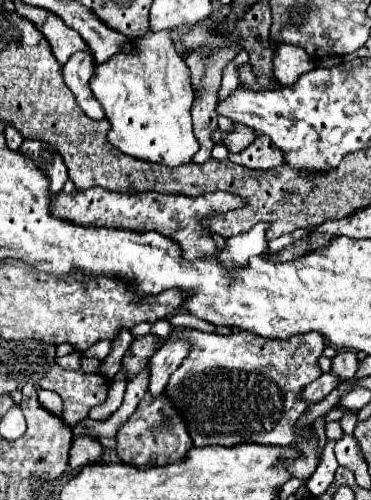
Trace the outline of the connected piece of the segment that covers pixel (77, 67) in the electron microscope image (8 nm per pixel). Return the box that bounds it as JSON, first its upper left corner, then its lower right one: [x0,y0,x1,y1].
[64,48,104,120]

